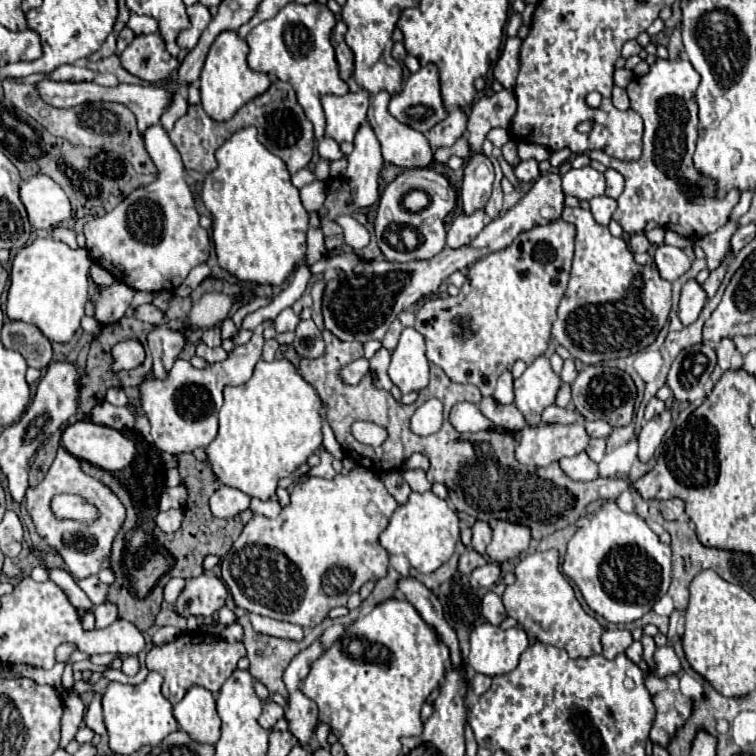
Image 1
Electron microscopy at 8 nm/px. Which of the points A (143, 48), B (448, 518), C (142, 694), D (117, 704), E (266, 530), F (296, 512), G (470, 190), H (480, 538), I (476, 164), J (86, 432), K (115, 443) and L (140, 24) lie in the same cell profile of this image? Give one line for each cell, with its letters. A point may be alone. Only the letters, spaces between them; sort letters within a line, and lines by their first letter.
A
B
C D
E F
G I
H
J K
L

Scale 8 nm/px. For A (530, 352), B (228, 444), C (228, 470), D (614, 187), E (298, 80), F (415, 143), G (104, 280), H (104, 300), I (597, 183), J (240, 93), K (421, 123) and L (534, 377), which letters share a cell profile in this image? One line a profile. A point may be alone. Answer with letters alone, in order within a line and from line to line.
A
B C
D
E
F
G
H
I
J
K
L

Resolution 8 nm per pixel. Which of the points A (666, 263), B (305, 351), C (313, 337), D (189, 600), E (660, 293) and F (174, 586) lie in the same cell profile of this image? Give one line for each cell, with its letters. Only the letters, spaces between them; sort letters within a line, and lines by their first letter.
A
B C
D
E
F

